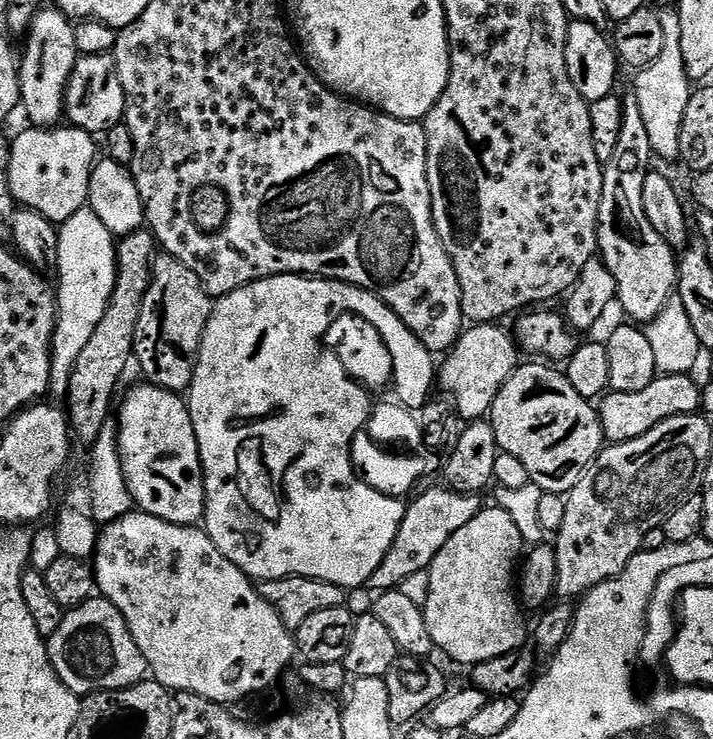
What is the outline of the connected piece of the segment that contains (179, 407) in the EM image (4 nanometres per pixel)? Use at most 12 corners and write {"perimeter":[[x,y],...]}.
{"perimeter":[[140,382],[120,408],[122,474],[139,511],[204,519],[183,395]]}

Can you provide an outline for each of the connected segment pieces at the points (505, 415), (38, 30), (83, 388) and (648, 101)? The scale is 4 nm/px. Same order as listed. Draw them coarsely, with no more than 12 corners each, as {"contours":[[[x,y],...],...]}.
{"contours":[[[521,363],[490,423],[542,492],[567,494],[606,441],[593,401]],[[48,6],[26,29],[20,103],[54,128],[78,53],[73,21]],[[131,232],[116,250],[116,285],[66,379],[73,437],[90,446],[109,423],[154,237]],[[679,11],[660,12],[662,54],[635,73],[657,157],[680,160],[686,102]]]}

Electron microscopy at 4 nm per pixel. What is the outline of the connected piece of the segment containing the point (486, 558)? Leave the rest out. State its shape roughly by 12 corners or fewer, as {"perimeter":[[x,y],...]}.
{"perimeter":[[481,507],[428,569],[432,643],[471,666],[523,645],[526,543]]}

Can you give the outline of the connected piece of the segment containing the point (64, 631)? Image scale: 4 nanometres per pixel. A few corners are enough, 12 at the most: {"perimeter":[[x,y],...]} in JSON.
{"perimeter":[[93,598],[47,641],[81,698],[149,675],[122,614]]}

